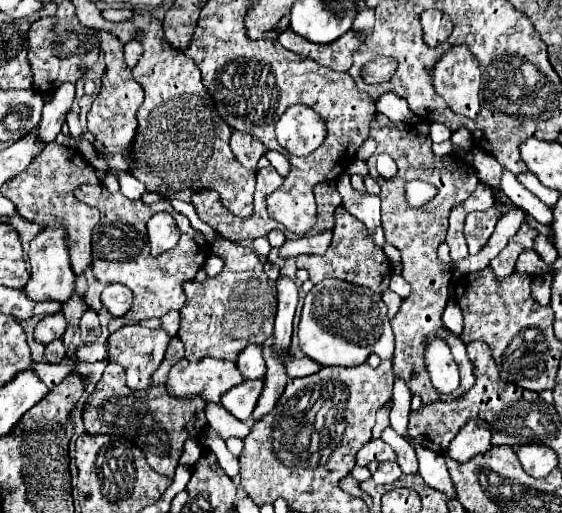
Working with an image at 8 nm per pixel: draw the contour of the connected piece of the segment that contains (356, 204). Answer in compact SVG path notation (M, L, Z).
M343 172L336 180L336 188L342 196L342 205L358 220L362 220L378 246L384 244L384 232L380 224L380 196L362 196L350 182L350 175Z

